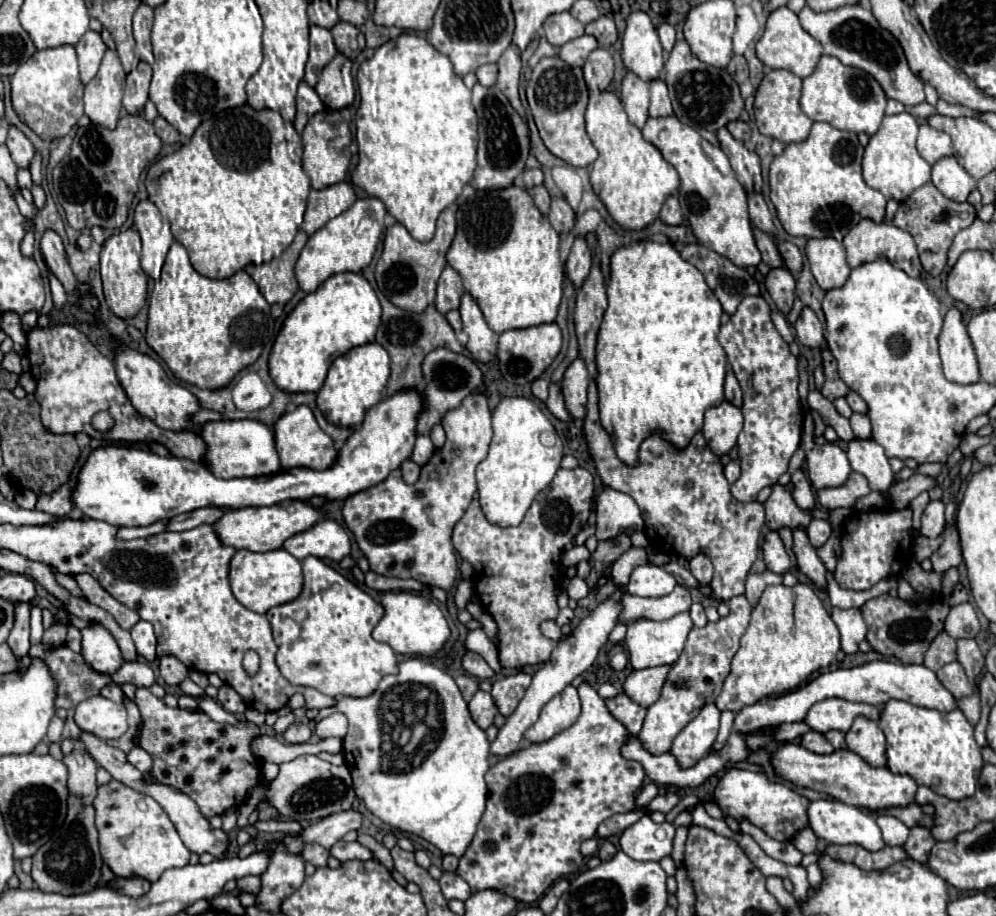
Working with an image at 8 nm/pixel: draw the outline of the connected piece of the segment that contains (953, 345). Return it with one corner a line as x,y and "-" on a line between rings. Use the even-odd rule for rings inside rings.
950,308
942,334
940,334
940,358
944,364
944,376
956,384
974,384
980,380
976,354
956,308

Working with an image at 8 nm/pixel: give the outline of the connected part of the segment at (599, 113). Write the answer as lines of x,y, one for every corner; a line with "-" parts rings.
610,92
590,96
586,108
586,130
598,150
598,158
590,170
594,194
624,230
642,230
650,226
658,218
666,198
678,192
678,172
662,158
654,144
642,138
640,128
630,124
622,102

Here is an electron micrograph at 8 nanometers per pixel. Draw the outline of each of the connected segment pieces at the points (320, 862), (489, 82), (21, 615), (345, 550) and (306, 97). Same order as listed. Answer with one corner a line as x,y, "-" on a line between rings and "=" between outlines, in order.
308,844
308,848
304,848
304,852
302,852
302,858
304,858
306,862
314,864
316,868
326,866
328,856
330,856
330,854
328,854
328,850
326,850
326,848
322,848
322,846
318,846
318,844
=
484,64
476,70
478,82
482,86
494,86
496,84
496,76
498,76
498,66
496,64
=
16,602
14,606
14,628
8,636
8,644
14,650
16,656
20,656
20,670
28,668
28,648
30,648
30,604
28,602
=
322,518
312,528
288,538
282,548
298,560
316,556
338,562
350,554
350,538
338,522
=
302,82
302,84
298,86
296,106
298,106
298,110
296,110
294,128
296,128
296,132
298,132
298,134
302,134
302,130
304,130
306,122
308,122
308,118
310,118
310,116
314,116
316,112
320,112
320,110
324,108
324,104
322,104
322,100
318,98
316,90
314,90
314,88
310,88
306,82

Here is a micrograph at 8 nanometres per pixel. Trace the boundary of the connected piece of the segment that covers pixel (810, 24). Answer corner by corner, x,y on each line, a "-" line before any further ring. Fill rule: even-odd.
854,4
830,12
812,12
808,6
804,6
798,18
802,28
822,44
824,54
830,54
842,64
860,68
874,76
882,86
886,98
894,98
904,106
916,106
924,102
924,82
908,68
902,46
886,28
878,24
870,10
862,8
860,4

